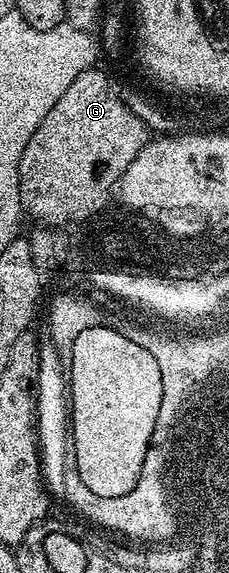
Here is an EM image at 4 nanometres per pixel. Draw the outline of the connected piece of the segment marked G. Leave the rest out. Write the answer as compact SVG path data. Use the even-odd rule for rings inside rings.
M99 67L81 71L81 75L69 83L65 95L53 103L49 115L41 119L29 143L25 143L19 164L19 202L23 204L24 214L33 212L43 220L61 222L87 216L92 211L100 212L112 200L129 163L137 159L148 140L145 123L133 115L130 104L113 87L110 76Z

